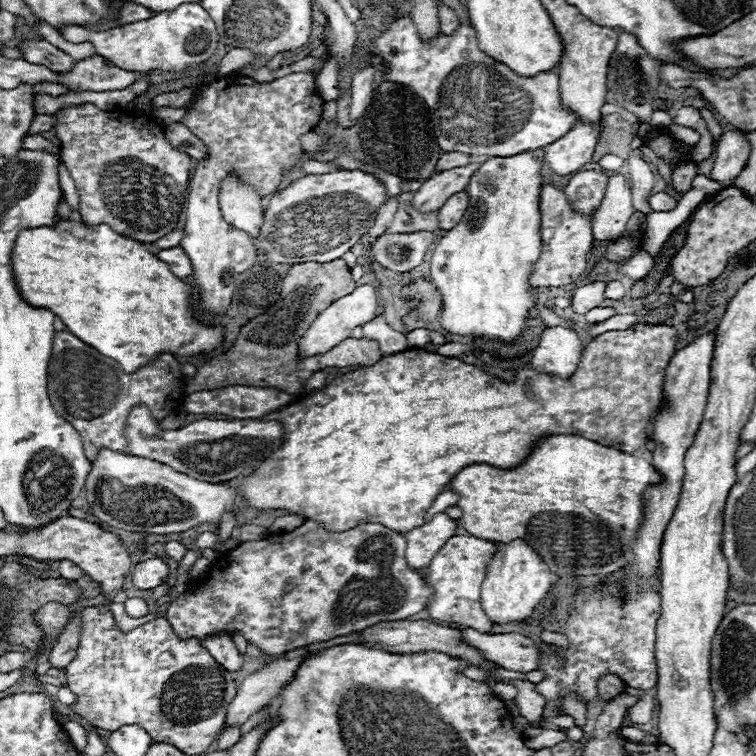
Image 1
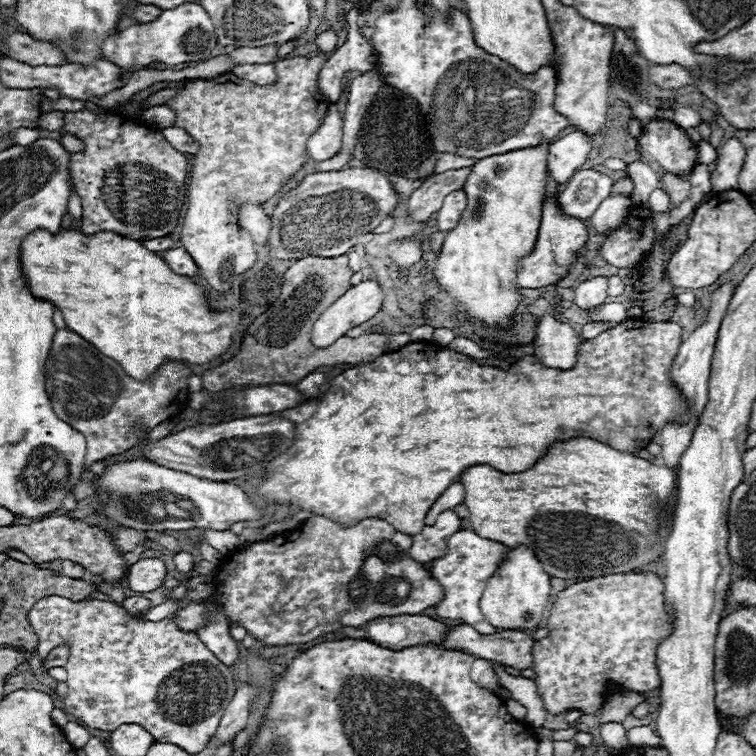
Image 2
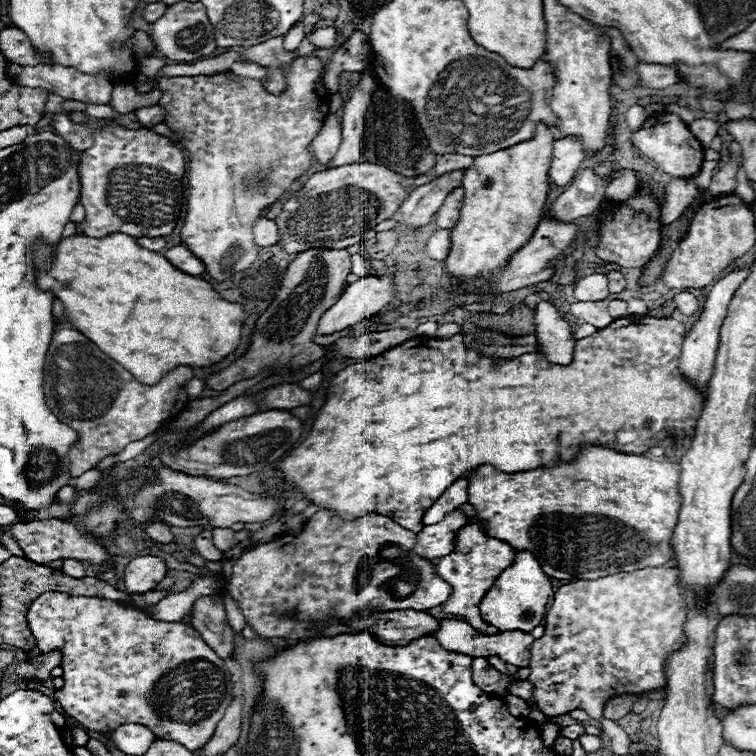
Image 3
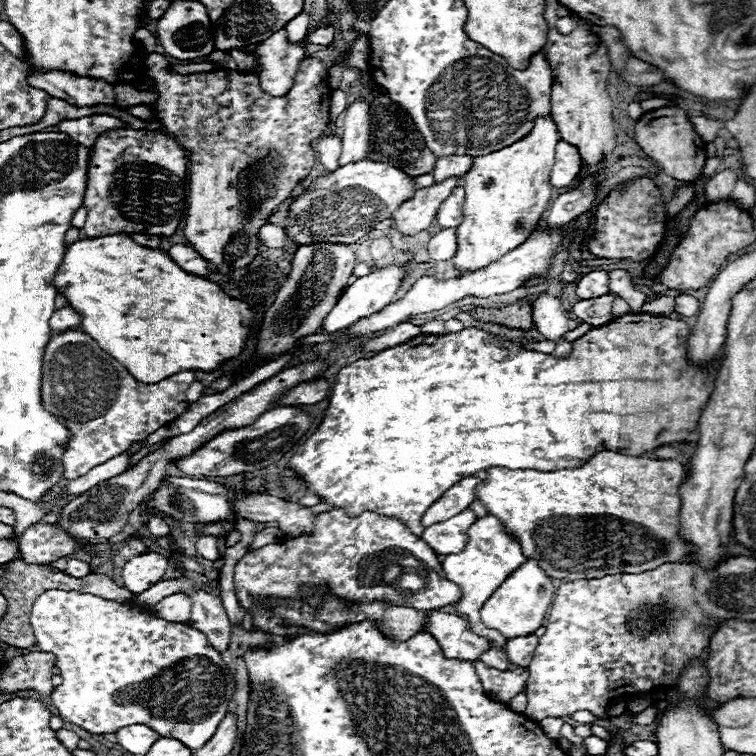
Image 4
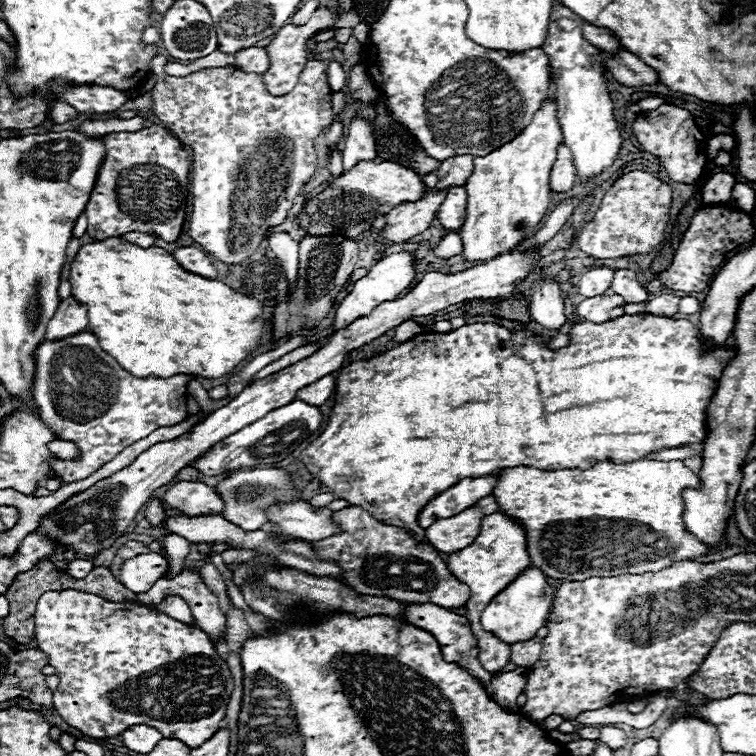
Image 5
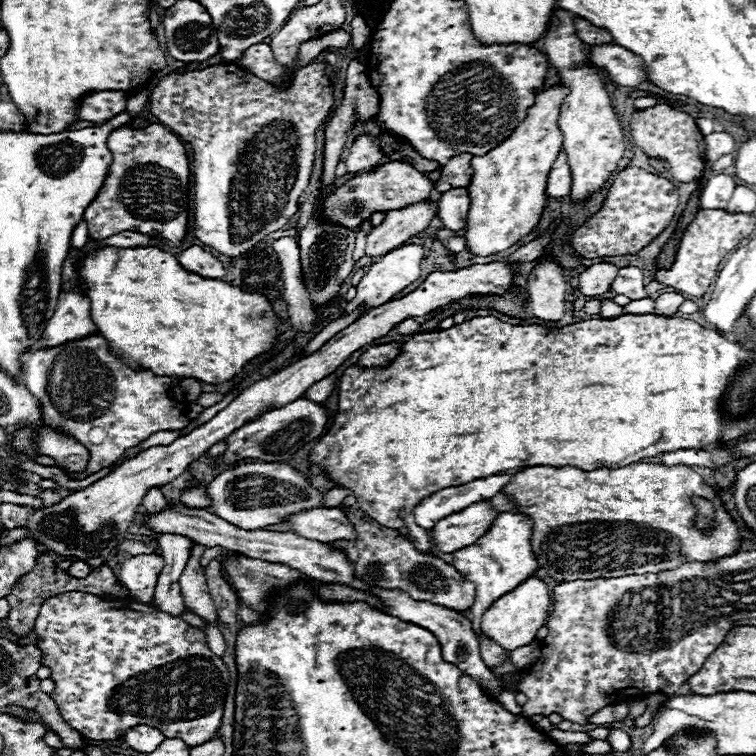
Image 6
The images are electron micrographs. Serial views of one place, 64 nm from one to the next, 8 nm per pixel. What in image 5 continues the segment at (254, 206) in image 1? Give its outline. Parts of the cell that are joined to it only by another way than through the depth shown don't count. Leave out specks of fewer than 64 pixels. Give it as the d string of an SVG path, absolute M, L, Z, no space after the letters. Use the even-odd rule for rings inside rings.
M278 232L278 234L268 234L268 242L270 248L274 250L274 254L278 256L284 272L286 272L286 280L288 280L288 288L292 290L292 286L298 280L298 240L292 238L286 232Z

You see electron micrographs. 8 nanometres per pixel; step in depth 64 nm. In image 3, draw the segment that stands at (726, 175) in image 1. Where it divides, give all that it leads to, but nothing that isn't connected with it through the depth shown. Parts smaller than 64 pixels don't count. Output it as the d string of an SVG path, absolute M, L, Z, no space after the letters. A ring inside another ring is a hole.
M732 142L730 148L728 148L732 160L718 168L718 172L712 176L712 182L708 186L708 192L716 198L716 196L722 196L722 194L732 194L734 188L736 188L736 172L738 172L738 154L742 152L740 144L738 142Z

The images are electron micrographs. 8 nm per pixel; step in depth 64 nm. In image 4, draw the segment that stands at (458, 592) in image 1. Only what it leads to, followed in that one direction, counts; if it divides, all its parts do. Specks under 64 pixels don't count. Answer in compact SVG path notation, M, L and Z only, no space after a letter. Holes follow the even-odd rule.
M484 516L478 518L474 522L474 526L470 526L468 530L468 544L462 552L458 554L448 554L442 560L442 568L446 578L450 578L452 582L458 582L458 586L462 586L462 600L458 604L454 604L454 608L464 614L464 618L470 622L474 634L486 638L492 642L492 648L486 650L480 660L488 666L488 668L498 668L498 670L506 670L508 668L508 656L504 652L504 638L502 634L498 634L498 630L488 630L486 626L482 626L480 622L480 608L484 606L484 602L492 596L492 592L518 568L526 562L526 556L522 554L522 548L518 544L518 540L510 534L506 534L502 522L496 516Z

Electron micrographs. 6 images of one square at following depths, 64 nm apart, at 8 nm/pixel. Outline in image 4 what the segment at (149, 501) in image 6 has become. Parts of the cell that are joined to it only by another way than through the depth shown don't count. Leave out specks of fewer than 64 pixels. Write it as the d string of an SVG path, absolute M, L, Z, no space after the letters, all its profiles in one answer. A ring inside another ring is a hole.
M152 512L148 518L148 530L156 536L166 536L170 534L170 526L166 522L166 518L160 512Z

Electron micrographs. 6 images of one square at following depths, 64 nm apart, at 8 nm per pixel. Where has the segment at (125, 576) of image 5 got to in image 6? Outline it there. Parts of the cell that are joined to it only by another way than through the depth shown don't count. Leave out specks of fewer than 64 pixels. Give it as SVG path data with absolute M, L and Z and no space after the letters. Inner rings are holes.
M140 554L124 560L118 582L128 588L136 602L152 604L154 586L164 568L164 560L158 554Z

